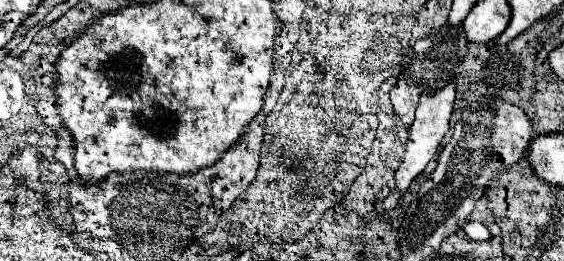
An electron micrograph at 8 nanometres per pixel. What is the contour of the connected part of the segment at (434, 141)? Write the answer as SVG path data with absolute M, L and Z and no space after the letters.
M447 84L445 88L437 90L431 96L425 96L425 94L421 96L419 106L417 106L417 112L415 112L415 122L409 128L409 140L407 140L407 150L405 150L403 162L401 162L401 166L395 172L395 190L383 200L383 208L387 212L391 212L393 208L397 208L399 198L407 192L411 180L417 178L425 170L425 166L429 164L429 160L437 152L443 136L449 130L449 118L451 118L451 112L453 112L453 100L455 100L455 84Z

